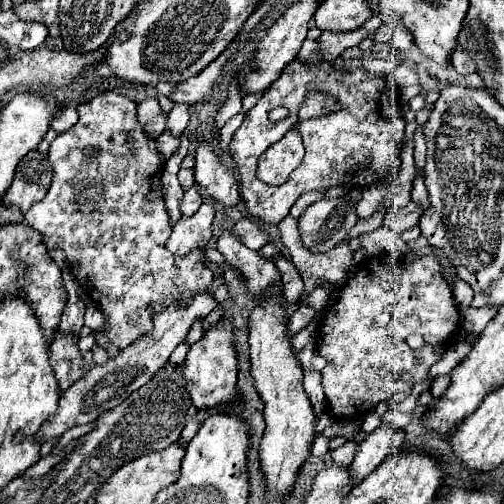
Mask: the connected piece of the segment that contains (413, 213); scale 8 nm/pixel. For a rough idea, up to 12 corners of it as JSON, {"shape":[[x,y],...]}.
{"shape":[[415,202],[389,210],[383,226],[401,236],[419,222],[423,210]]}

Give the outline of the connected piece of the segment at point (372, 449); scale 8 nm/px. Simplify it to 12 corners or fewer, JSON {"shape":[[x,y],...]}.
{"shape":[[375,428],[349,466],[357,486],[403,444],[403,432]]}

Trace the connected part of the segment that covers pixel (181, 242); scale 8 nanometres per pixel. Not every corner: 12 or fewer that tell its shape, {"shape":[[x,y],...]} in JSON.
{"shape":[[211,202],[193,218],[181,218],[167,240],[167,250],[187,256],[213,238]]}

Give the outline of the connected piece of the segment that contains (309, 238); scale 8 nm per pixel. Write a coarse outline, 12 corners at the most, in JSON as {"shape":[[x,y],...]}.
{"shape":[[347,198],[319,200],[299,218],[311,254],[329,252],[357,224]]}

